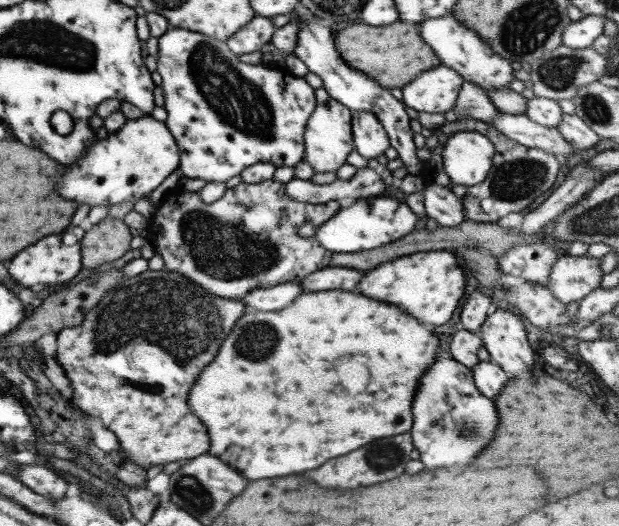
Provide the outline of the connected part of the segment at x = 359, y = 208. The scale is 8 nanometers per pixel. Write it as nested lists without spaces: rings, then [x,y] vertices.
[[[369,196],[359,198],[351,206],[337,210],[335,215],[314,231],[315,241],[327,251],[355,253],[391,243],[407,235],[413,231],[416,221],[417,216],[409,210],[403,199]]]

